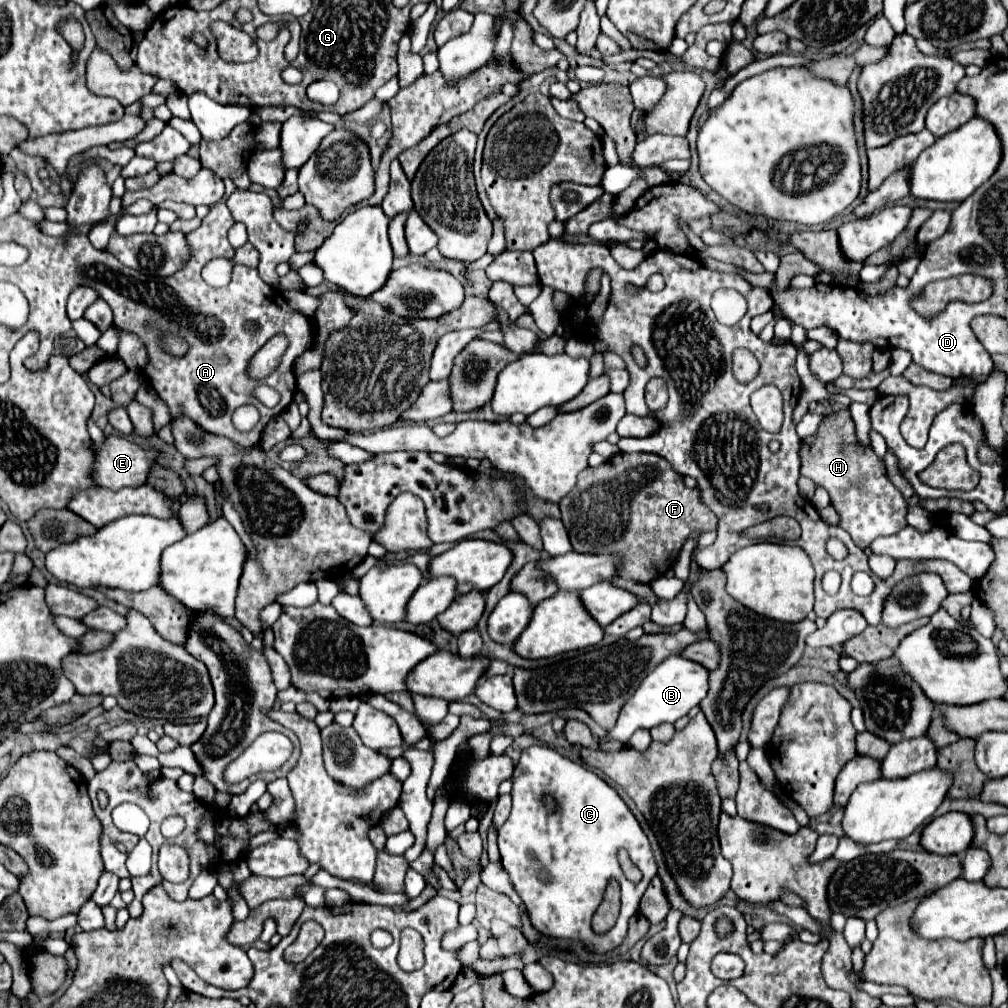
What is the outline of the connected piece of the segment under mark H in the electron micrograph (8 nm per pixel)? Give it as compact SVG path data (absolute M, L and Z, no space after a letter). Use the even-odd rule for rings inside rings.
M848 410L832 414L816 436L802 440L800 462L802 476L808 476L830 494L830 502L840 514L840 526L852 536L858 548L864 550L876 538L896 534L906 526L906 500L886 478L884 464L876 454L858 448Z

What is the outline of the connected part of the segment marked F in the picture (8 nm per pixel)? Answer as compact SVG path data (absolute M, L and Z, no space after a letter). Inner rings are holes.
M616 454L598 468L586 468L578 476L574 492L566 494L566 500L560 502L560 510L576 552L618 554L618 576L640 584L664 576L694 532L704 534L718 528L716 516L700 502L698 490L686 488L682 476L656 454ZM596 518L618 522L610 522L608 526L602 524L600 528ZM634 554L640 554L640 560L630 566L628 556Z

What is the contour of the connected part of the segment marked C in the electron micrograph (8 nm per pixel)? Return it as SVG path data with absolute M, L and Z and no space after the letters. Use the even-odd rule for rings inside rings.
M530 746L522 752L512 784L512 812L498 830L498 848L502 866L526 904L534 930L542 936L580 940L594 954L618 948L626 940L628 920L636 914L644 890L656 876L654 854L638 820L600 776L548 746ZM544 792L556 794L560 812L544 808L540 802ZM618 848L628 850L632 862L640 868L642 880L638 884L624 876L616 860ZM608 878L620 882L622 908L616 924L608 932L596 934L592 930L592 916L602 902Z

